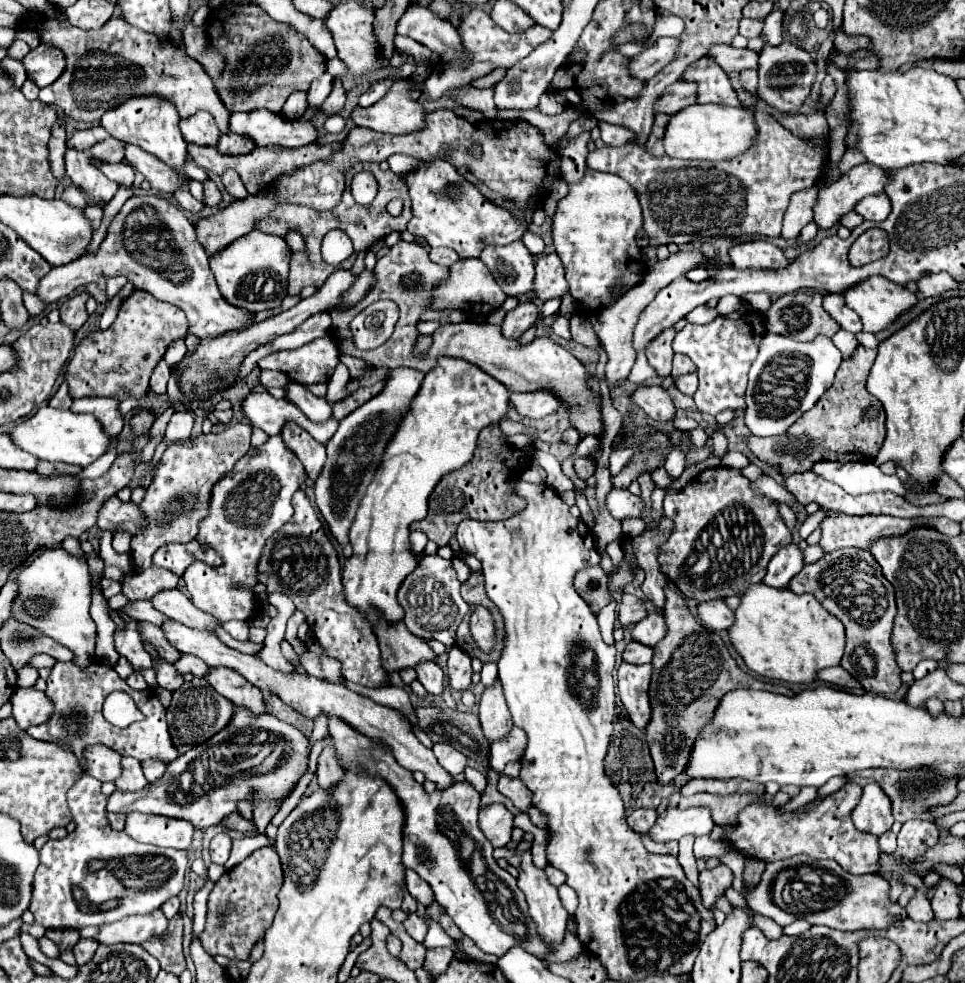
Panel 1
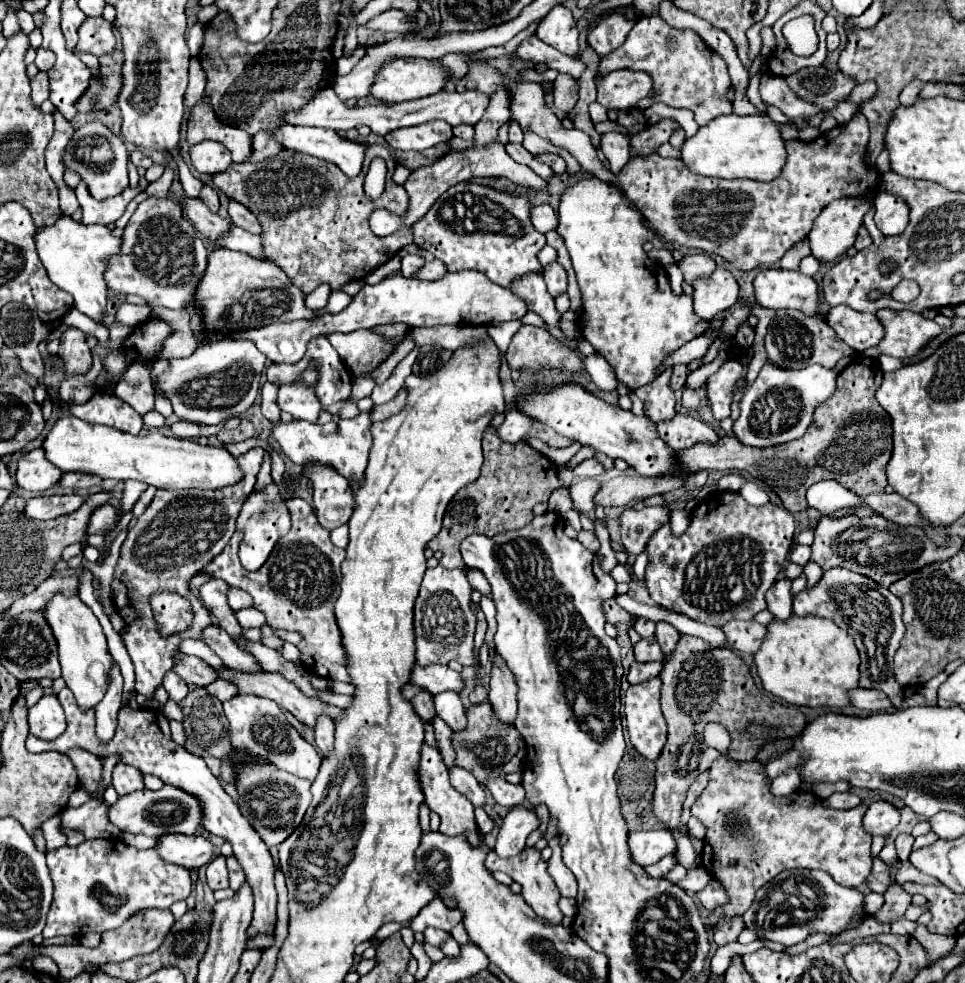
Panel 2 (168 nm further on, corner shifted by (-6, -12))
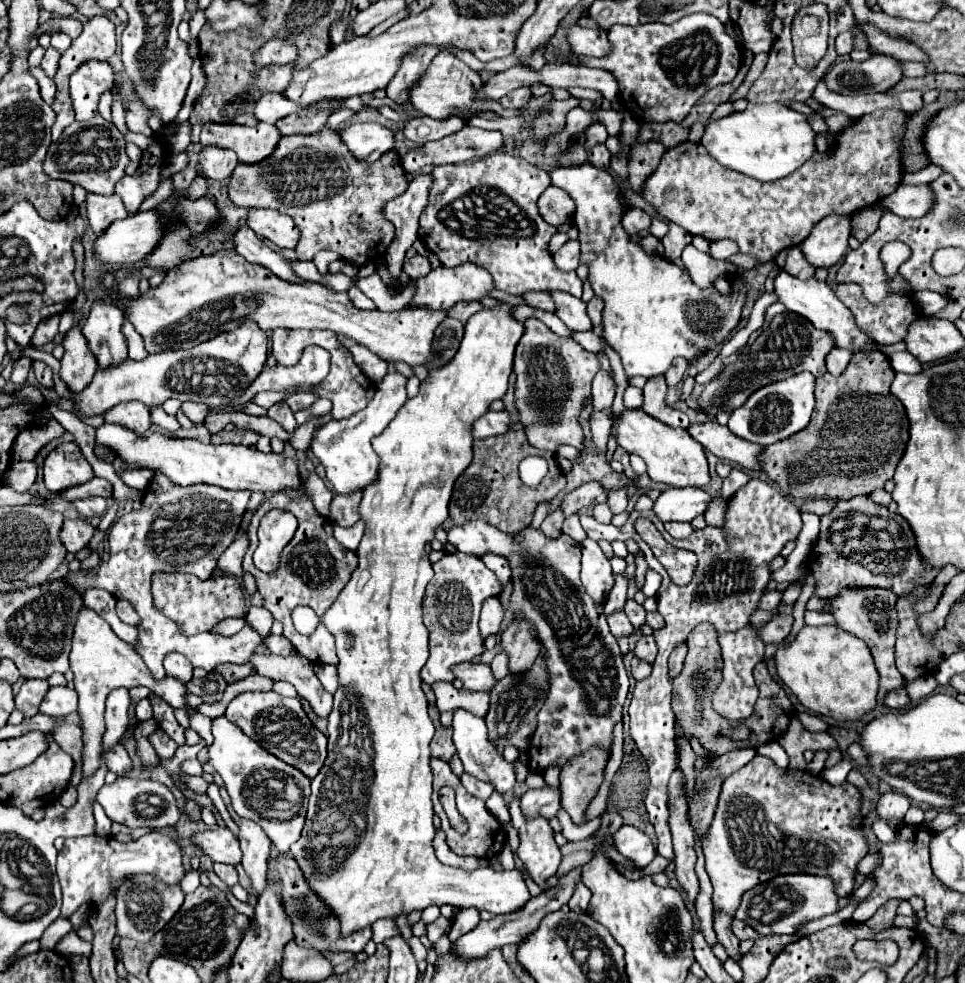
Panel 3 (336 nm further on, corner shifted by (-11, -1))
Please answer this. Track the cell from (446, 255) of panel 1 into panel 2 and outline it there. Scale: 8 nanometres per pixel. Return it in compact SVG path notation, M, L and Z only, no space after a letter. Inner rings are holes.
M434 259L432 263L426 263L426 265L418 271L418 279L436 281L436 279L442 279L446 273L448 273L448 269L444 267L444 263L440 263L438 259Z

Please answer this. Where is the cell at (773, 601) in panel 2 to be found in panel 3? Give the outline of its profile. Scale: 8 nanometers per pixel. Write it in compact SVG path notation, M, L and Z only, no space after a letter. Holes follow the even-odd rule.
M771 590L771 592L767 592L767 594L761 596L761 604L759 604L759 608L761 608L761 610L773 610L773 608L779 606L779 602L781 602L781 592Z

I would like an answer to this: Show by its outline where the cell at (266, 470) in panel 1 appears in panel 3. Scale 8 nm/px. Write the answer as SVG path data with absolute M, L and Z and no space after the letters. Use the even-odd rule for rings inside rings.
M271 510L259 524L259 546L253 554L255 566L263 572L277 570L281 548L289 544L297 530L297 518L285 510Z

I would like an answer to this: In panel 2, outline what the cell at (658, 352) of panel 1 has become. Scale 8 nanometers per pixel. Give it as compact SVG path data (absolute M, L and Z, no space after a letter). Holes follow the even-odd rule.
M666 369L652 383L634 391L638 395L638 399L644 403L644 411L648 413L648 417L654 423L672 419L676 415L676 411L674 411L676 399L674 399L674 391L670 387L670 373L672 373L672 369Z

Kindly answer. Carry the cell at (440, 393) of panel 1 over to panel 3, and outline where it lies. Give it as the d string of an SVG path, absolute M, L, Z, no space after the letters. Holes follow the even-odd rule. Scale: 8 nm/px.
M501 302L495 308L483 308L477 314L473 314L467 324L465 324L465 336L461 340L461 346L457 350L457 354L453 356L453 360L449 364L445 364L443 368L435 368L429 372L429 378L425 382L421 382L421 390L415 398L407 400L401 410L397 412L397 416L389 422L389 426L383 430L383 434L379 434L377 438L373 438L373 450L381 456L381 466L379 466L379 476L377 482L369 488L365 488L363 492L363 502L361 502L361 518L367 524L365 528L365 536L357 548L357 558L359 558L359 566L353 572L349 584L341 590L339 598L333 602L333 606L325 612L325 616L321 618L321 622L325 624L325 628L335 636L335 646L337 646L337 656L339 656L339 688L333 694L333 712L329 714L329 756L321 768L321 772L311 780L311 798L309 798L309 810L307 810L307 820L305 820L305 828L301 832L301 838L291 846L291 854L293 858L299 862L307 882L311 884L311 888L317 892L317 896L323 900L325 906L329 906L337 918L341 920L341 934L349 936L351 932L363 930L367 926L371 926L375 920L379 918L397 918L399 914L409 914L413 910L423 910L431 904L435 906L443 906L449 904L457 910L461 908L477 908L477 910L487 910L491 914L509 914L515 908L523 908L527 904L529 890L525 886L525 880L521 878L521 874L517 870L493 870L491 866L481 866L477 870L463 870L463 868L453 868L453 866L445 866L437 860L435 852L433 852L433 838L435 838L435 828L433 828L433 804L431 804L431 780L433 780L433 772L429 768L429 742L435 734L433 722L427 714L427 698L421 690L421 668L425 666L427 658L429 658L429 646L427 646L427 628L423 624L423 614L421 614L421 602L425 596L425 586L429 584L429 580L433 578L433 570L431 570L431 562L429 562L429 552L431 552L431 540L435 536L435 528L443 524L443 520L447 518L447 504L451 498L451 490L453 490L453 482L457 480L457 476L471 464L473 460L473 436L471 436L471 424L483 416L489 408L489 404L493 400L499 400L505 392L507 392L507 380L511 376L513 370L513 352L515 346L519 342L519 338L523 336L525 326L523 322L519 322L513 316L513 306Z

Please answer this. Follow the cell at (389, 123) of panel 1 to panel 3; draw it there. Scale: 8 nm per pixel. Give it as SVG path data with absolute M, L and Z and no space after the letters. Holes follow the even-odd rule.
M415 118L405 124L405 138L411 142L423 146L431 140L441 140L449 134L455 134L463 128L465 124L459 118L447 118L447 120L433 120L433 118Z

